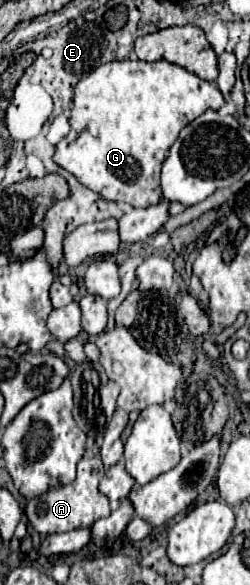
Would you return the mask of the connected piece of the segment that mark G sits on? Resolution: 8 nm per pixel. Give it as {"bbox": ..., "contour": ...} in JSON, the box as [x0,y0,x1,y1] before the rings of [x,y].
{"bbox":[54,59,224,207],"contour":[[[124,59],[100,65],[88,77],[80,79],[74,87],[70,129],[76,133],[66,145],[60,141],[54,151],[54,163],[70,171],[84,187],[96,191],[108,201],[122,201],[132,207],[148,207],[160,201],[160,167],[166,159],[166,151],[178,139],[178,133],[200,117],[206,109],[218,111],[224,105],[224,97],[216,83],[198,79],[194,73],[170,61],[146,63],[140,59]]]}

